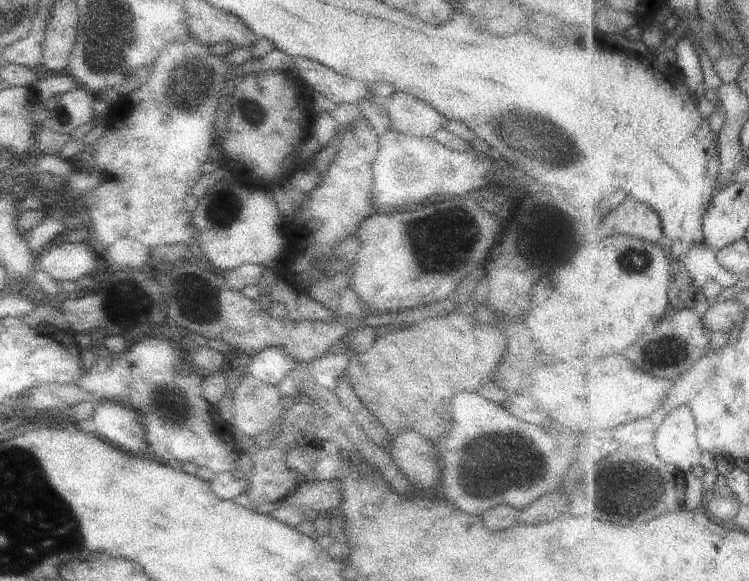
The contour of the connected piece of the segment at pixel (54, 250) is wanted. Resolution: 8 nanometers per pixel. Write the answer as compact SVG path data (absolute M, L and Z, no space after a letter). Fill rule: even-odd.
M65 238L62 244L51 244L37 258L37 269L48 272L56 281L79 280L96 268L96 254L90 250L87 242L70 243Z

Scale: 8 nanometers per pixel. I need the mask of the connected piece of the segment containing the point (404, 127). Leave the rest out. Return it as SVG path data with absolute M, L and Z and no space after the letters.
M396 91L386 104L391 122L391 130L412 136L434 137L438 128L446 129L448 118L436 112L422 100L412 95Z

